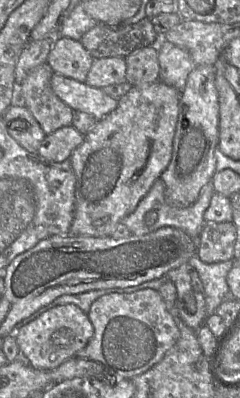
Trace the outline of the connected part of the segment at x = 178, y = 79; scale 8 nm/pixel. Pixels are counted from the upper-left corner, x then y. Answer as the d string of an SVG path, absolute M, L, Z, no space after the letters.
M160 38L156 47L160 67L160 81L172 86L180 93L184 90L189 73L196 67L190 54Z

